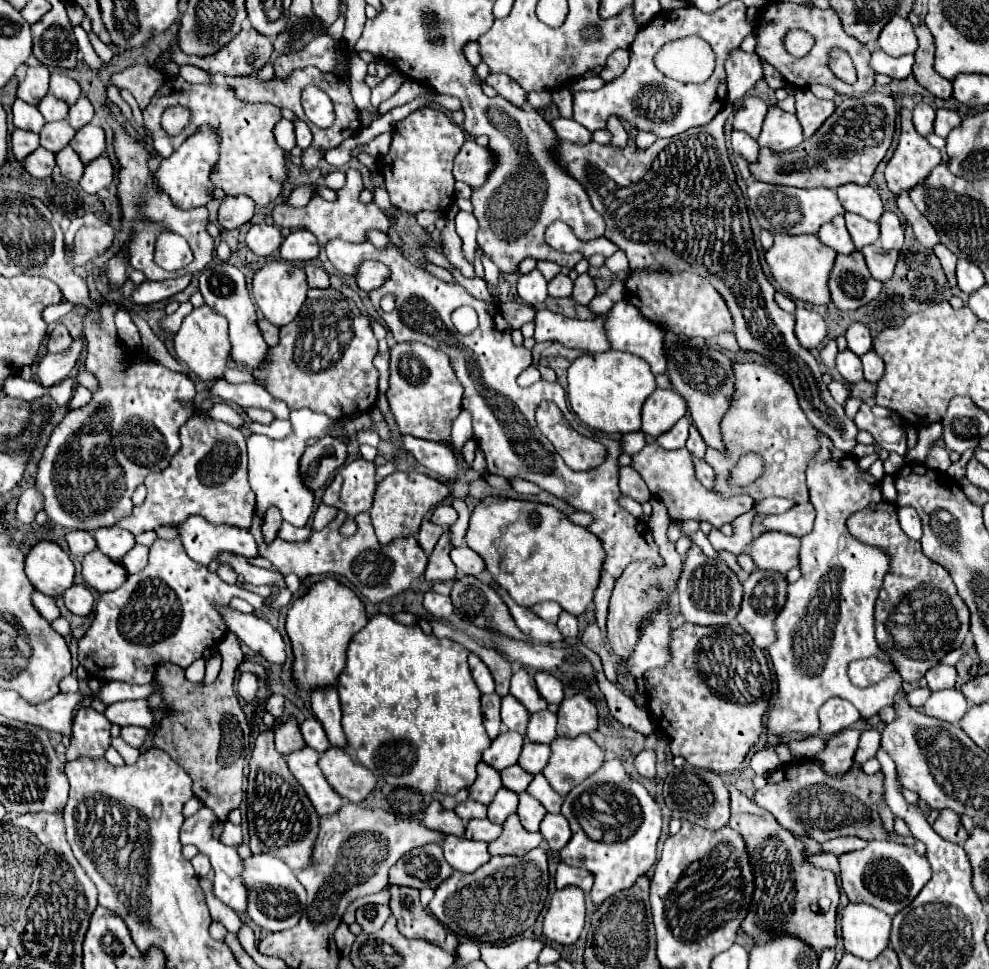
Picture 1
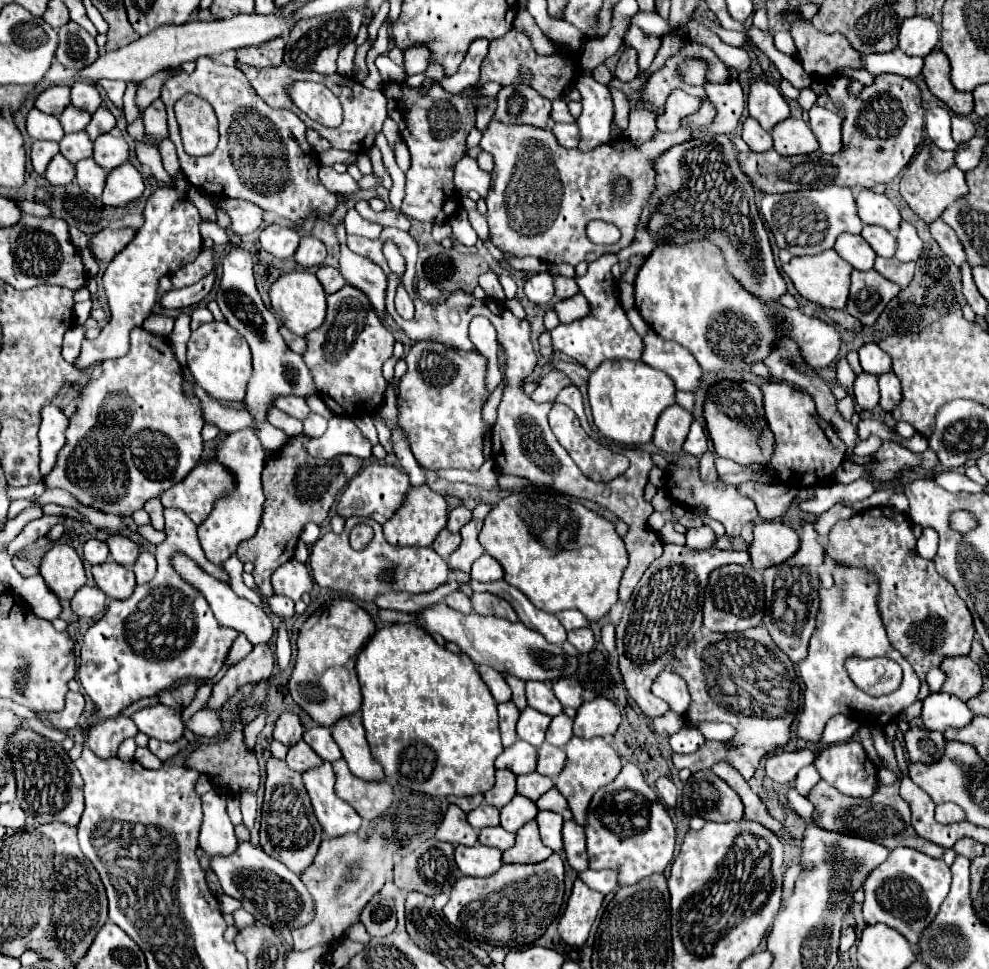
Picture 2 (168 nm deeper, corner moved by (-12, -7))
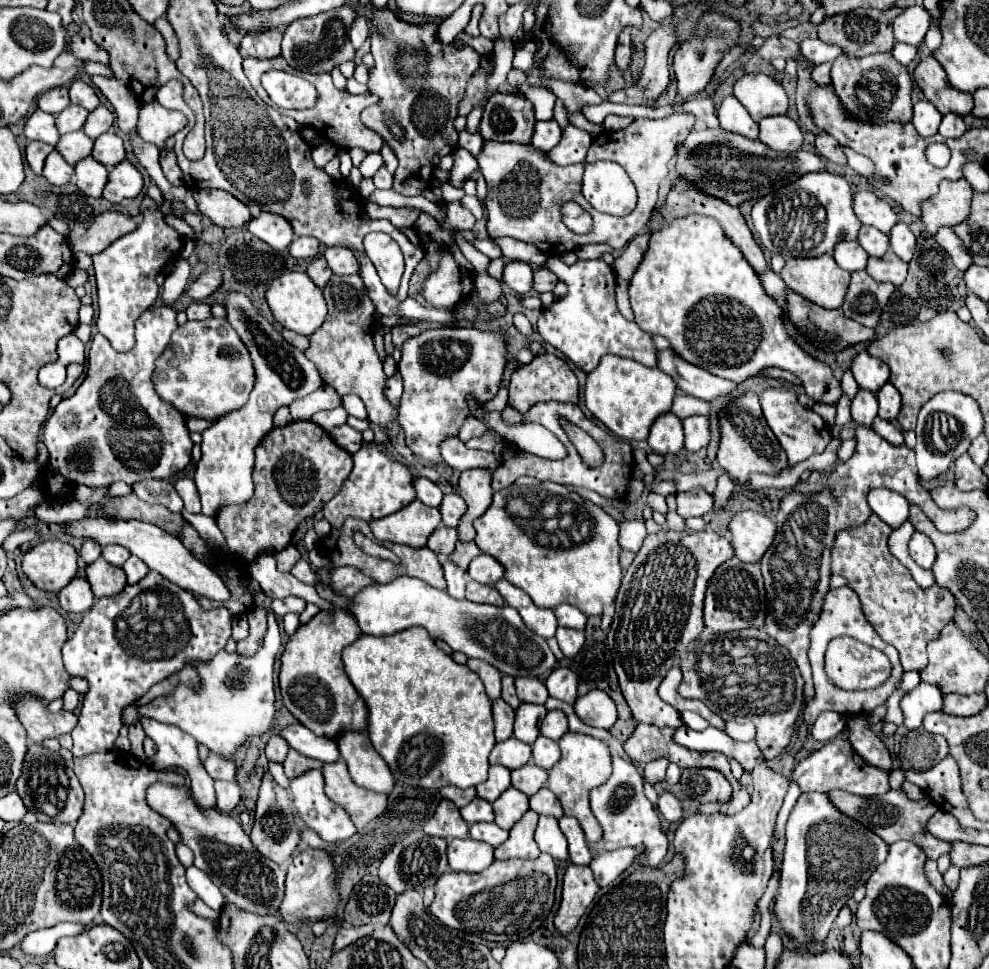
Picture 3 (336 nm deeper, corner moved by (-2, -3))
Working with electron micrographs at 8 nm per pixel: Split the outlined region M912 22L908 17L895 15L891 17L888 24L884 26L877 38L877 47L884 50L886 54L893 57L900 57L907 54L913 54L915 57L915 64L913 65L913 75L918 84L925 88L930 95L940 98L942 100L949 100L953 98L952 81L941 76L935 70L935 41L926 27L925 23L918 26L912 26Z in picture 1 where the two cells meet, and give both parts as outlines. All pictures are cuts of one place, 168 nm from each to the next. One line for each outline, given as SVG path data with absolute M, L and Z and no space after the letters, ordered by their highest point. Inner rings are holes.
M898 15L891 17L880 32L876 46L893 57L914 55L919 43L915 34L915 26L912 25L908 17Z
M925 23L915 27L919 43L914 53L915 64L913 75L918 84L925 88L930 95L942 100L953 98L952 81L941 76L935 70L935 41Z

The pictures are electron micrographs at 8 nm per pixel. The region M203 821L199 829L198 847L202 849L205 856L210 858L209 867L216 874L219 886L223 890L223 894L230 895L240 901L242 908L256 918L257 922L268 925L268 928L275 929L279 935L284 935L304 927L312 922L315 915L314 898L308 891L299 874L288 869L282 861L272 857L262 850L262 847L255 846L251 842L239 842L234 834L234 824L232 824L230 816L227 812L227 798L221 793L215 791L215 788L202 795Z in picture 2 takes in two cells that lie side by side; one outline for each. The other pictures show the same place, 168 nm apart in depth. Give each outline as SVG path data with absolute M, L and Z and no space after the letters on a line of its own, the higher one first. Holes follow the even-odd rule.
M213 788L202 795L202 803L203 821L199 829L198 847L208 858L231 857L239 841L227 812L227 798Z
M239 842L231 857L211 857L211 871L216 874L223 894L240 901L242 908L256 918L257 922L284 935L312 922L315 915L314 898L299 874L288 869L282 861L272 857L251 842Z

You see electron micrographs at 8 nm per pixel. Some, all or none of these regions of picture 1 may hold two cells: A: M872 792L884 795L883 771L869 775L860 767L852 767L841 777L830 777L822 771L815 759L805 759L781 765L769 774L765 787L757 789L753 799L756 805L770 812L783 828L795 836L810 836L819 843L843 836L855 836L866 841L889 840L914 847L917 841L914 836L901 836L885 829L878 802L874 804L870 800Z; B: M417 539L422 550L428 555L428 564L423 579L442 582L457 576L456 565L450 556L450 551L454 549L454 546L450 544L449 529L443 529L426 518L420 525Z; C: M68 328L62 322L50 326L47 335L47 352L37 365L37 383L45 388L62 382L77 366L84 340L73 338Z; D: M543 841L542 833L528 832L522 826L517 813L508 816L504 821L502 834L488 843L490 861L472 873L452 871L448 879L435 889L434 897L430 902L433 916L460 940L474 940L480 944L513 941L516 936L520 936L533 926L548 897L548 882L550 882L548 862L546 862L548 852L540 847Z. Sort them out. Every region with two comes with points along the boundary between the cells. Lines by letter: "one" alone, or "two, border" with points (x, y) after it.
A: one
B: two, border (445, 529), (437, 539), (429, 555)
C: two, border (73, 338), (65, 349), (48, 353)
D: two, border (539, 846), (530, 849), (522, 855), (498, 854), (491, 857)

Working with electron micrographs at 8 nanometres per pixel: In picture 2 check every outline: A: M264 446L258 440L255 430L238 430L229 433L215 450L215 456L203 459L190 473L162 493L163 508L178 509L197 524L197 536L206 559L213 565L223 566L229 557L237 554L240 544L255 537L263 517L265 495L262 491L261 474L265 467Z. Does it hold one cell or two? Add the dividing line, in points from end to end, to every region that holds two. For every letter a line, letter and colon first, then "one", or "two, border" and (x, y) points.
A: two, border (216, 456), (234, 475), (234, 490), (222, 497), (207, 516), (197, 524)

